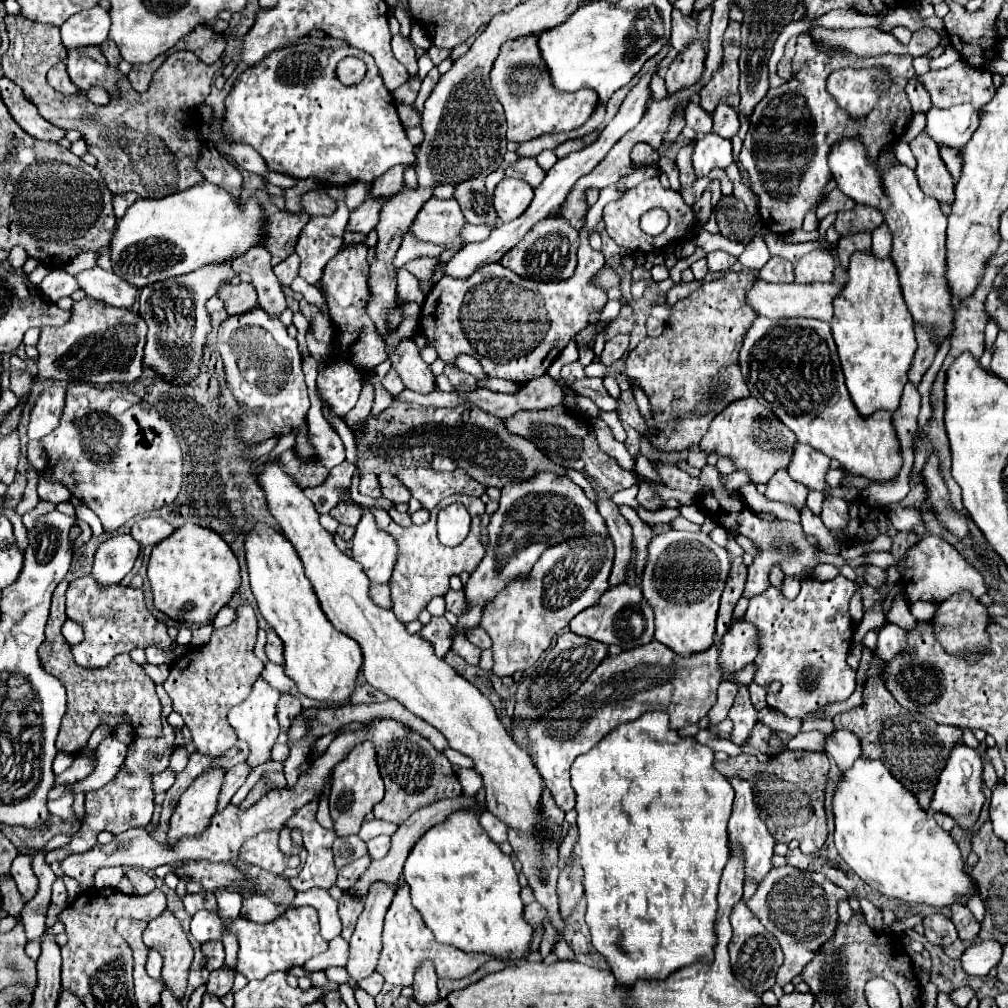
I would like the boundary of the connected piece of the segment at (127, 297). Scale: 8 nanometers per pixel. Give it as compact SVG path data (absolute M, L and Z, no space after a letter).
M102 268L84 270L76 276L80 288L94 300L102 300L110 306L132 306L136 300L136 288L118 278L114 272L106 272Z

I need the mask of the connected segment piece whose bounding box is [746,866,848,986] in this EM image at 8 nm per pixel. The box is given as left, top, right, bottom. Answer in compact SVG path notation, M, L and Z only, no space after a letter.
M794 866L774 868L760 884L756 894L748 900L748 908L758 916L762 926L772 932L784 952L784 964L778 970L776 982L786 986L792 982L802 968L818 954L820 946L826 940L834 938L834 930L838 926L838 904L848 900L848 892L828 880L822 872L800 870Z

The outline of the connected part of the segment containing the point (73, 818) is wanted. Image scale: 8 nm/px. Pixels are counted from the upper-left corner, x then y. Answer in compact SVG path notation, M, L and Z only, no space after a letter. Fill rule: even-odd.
M66 794L66 796L58 798L58 800L50 800L50 802L48 802L48 808L50 808L50 812L52 812L54 816L58 816L60 820L64 820L64 822L68 822L68 824L78 824L78 816L76 816L72 804L74 804L74 798L72 798L70 794Z

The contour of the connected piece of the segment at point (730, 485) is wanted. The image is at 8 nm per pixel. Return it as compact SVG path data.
M732 472L732 474L726 474L726 476L722 476L722 478L724 478L724 486L726 486L728 490L738 490L738 488L750 484L750 476L748 476L746 472L744 472L744 474Z

